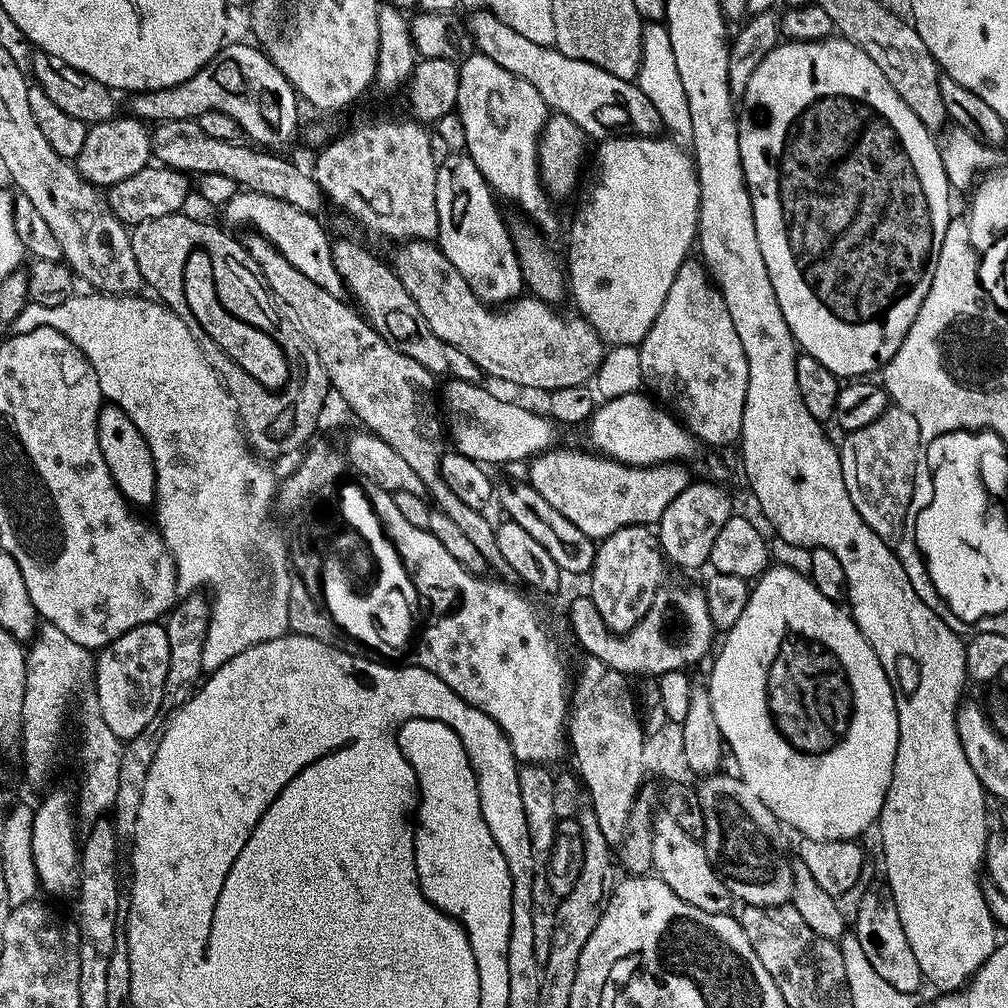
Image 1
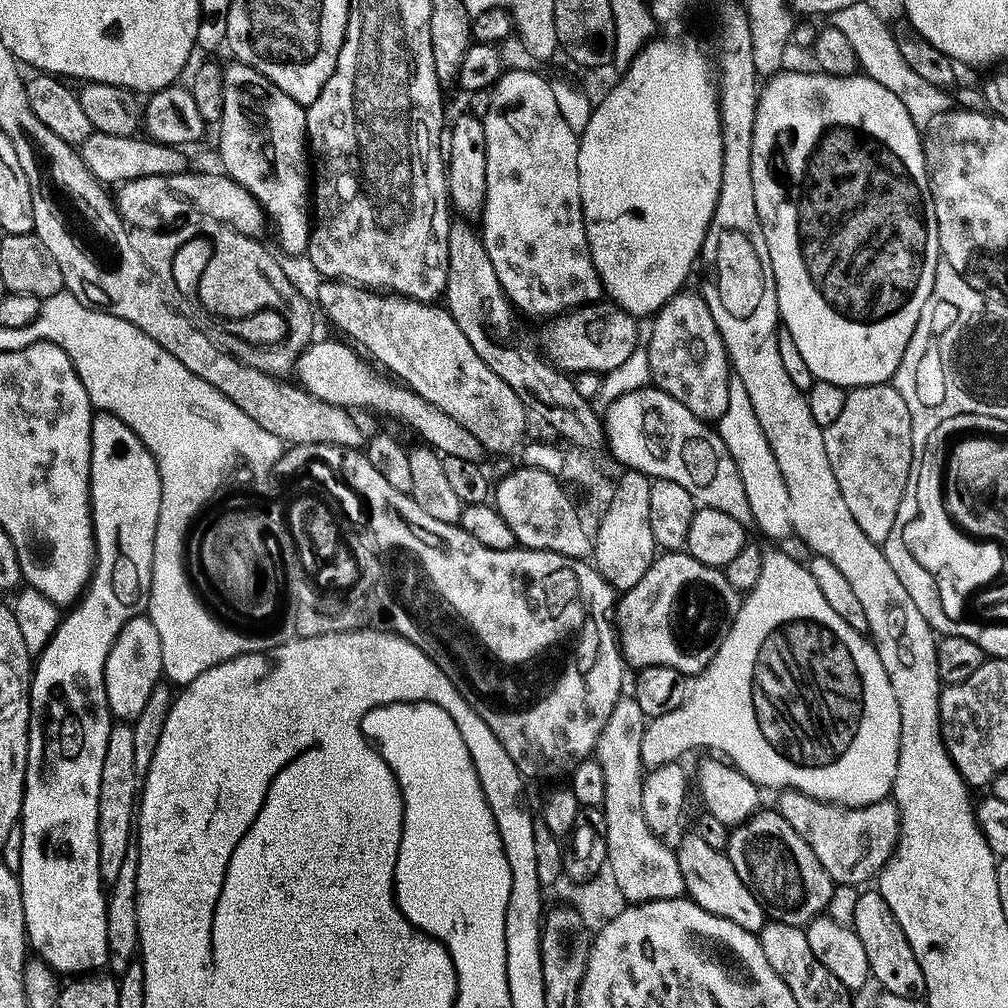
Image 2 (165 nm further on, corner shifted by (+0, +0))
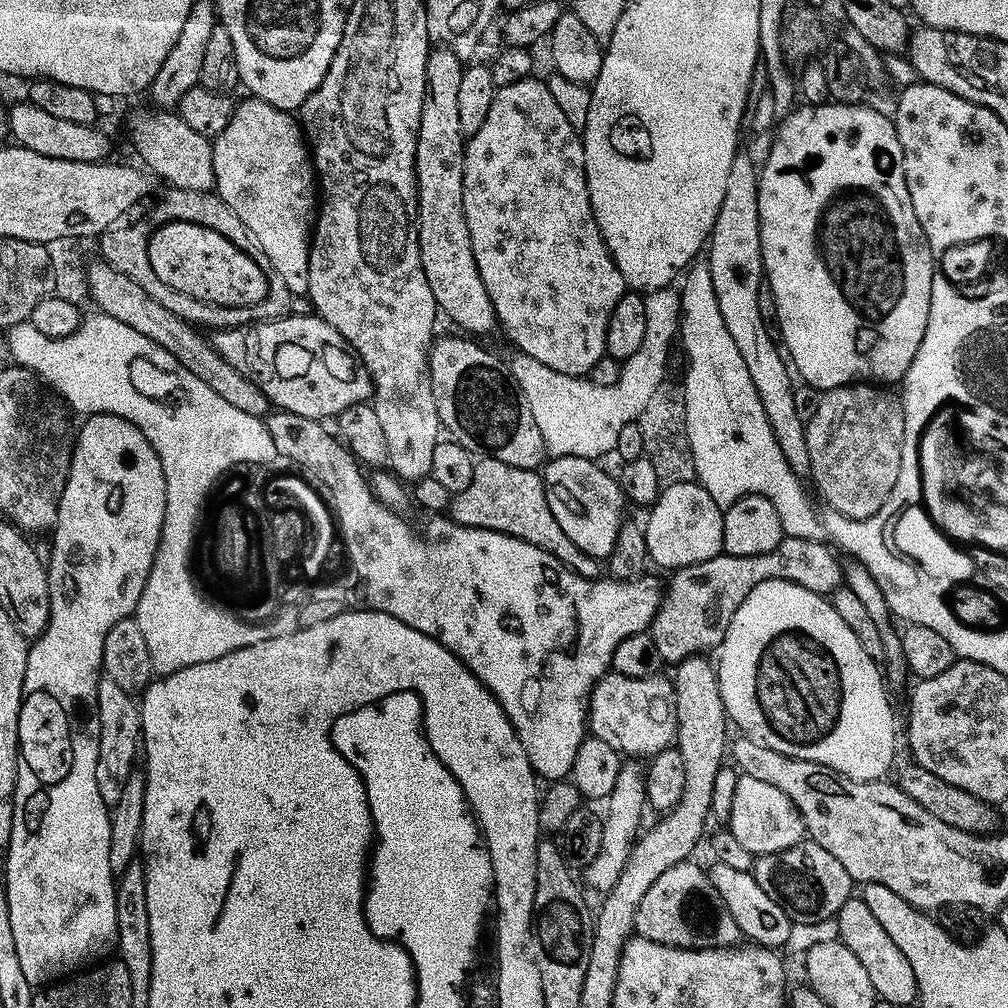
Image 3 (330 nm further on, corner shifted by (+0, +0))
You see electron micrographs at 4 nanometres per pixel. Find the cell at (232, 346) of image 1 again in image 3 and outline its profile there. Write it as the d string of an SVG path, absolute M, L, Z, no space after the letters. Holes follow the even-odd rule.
M170 221L157 227L149 238L149 260L155 279L165 289L182 294L190 294L190 298L198 298L207 304L223 308L255 309L268 294L268 278L262 274L261 261L248 255L234 242L227 240L215 230L206 226L195 225L194 222Z

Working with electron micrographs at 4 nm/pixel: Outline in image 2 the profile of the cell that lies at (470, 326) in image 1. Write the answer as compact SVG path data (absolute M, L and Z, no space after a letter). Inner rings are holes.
M593 302L553 316L544 328L543 351L547 359L563 372L594 371L601 374L618 370L640 344L637 317L611 302ZM548 351L548 352L547 352Z

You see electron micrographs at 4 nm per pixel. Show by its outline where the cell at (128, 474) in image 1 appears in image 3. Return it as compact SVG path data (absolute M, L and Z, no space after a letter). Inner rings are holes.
M98 412L87 417L88 420L80 428L80 433L76 436L76 448L71 449L72 460L68 463L68 481L64 484L64 490L60 495L60 505L56 511L56 523L51 529L50 537L52 536L52 557L47 557L46 567L48 569L48 589L50 590L50 614L51 618L48 620L48 626L41 636L36 637L31 641L28 649L28 657L26 658L26 678L24 679L24 701L20 704L20 713L18 714L18 738L20 739L20 759L22 766L18 770L18 778L16 779L16 789L12 791L12 809L14 810L14 830L10 830L10 842L6 849L8 857L4 860L4 876L2 882L6 886L6 902L10 902L10 927L14 933L14 943L16 943L16 952L18 953L18 963L22 966L22 974L26 978L26 982L30 982L34 986L47 986L53 982L63 981L65 978L71 977L73 974L79 973L81 970L87 969L89 966L95 965L97 962L103 961L109 955L108 951L113 951L116 948L116 883L114 873L110 866L110 826L112 825L112 817L110 815L109 805L102 802L102 794L98 794L98 781L94 779L94 766L98 766L98 738L100 737L100 723L98 722L98 686L102 679L102 669L104 666L104 643L106 642L106 634L110 634L110 626L114 626L114 622L119 620L129 619L135 613L136 603L142 594L142 590L146 586L146 578L152 569L152 563L156 557L158 550L158 542L162 534L162 522L166 514L166 474L162 474L162 462L158 458L158 454L154 454L154 446L150 446L150 442L146 442L146 438L142 434L142 430L138 430L138 426L134 426L130 422L126 422L126 418L118 418L114 414L106 414L105 412Z

